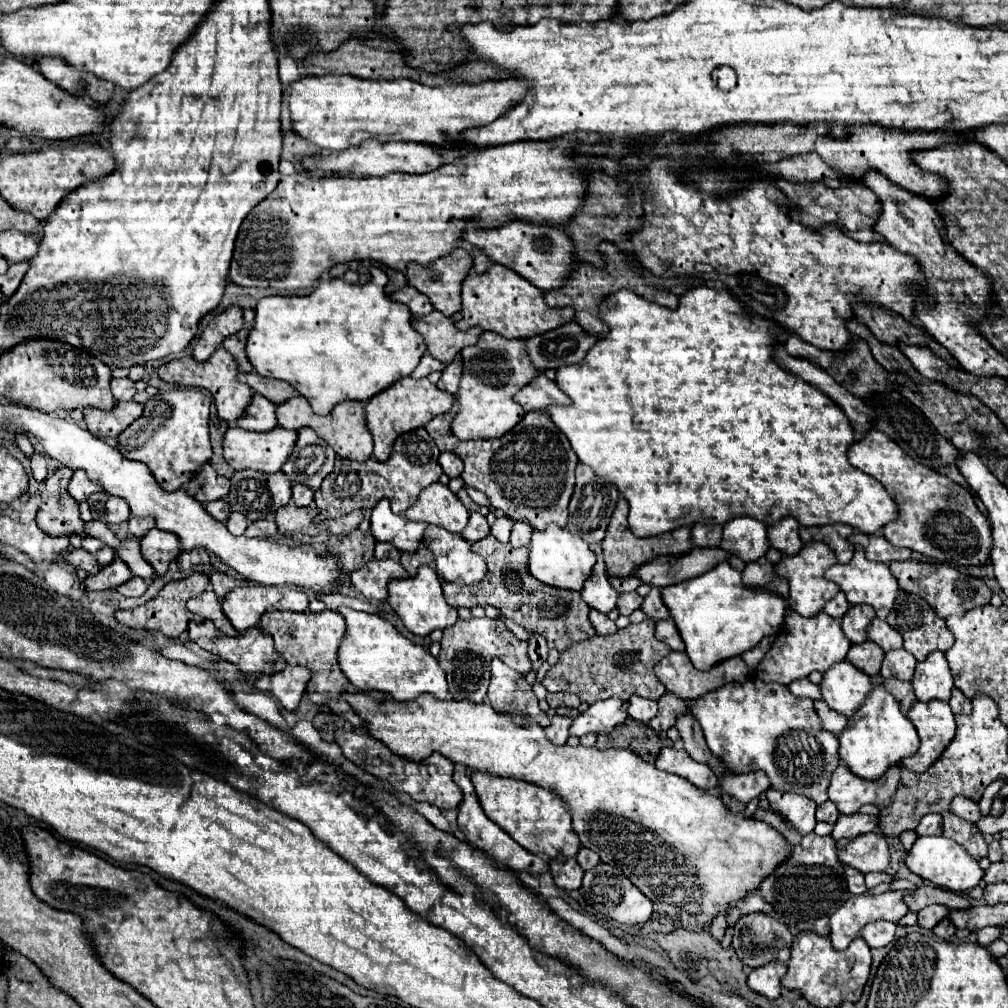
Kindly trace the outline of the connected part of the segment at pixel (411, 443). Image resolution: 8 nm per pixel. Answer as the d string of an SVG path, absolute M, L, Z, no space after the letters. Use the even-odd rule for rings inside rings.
M418 428L408 434L398 436L392 456L386 462L376 462L376 458L368 458L366 462L352 462L348 458L336 458L334 472L328 474L328 478L322 482L322 488L314 494L314 502L320 514L324 514L320 518L324 520L338 518L358 508L372 510L382 498L390 500L392 512L396 514L404 512L408 506L414 504L422 488L438 482L438 478L442 476L438 456L440 456L440 450L434 444L434 440L428 436L424 428Z

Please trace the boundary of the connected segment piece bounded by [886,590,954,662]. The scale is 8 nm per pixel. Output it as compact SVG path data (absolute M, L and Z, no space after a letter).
M904 590L898 592L898 598L894 600L892 612L888 614L886 622L888 622L894 630L898 630L898 632L902 634L902 638L904 638L904 648L906 648L908 652L912 652L918 662L922 662L930 652L934 652L934 650L946 652L946 650L950 650L952 644L954 644L954 634L946 628L946 622L934 614L934 610L928 606L926 600L922 600L920 596L912 594L912 592L910 592L910 594L904 592Z

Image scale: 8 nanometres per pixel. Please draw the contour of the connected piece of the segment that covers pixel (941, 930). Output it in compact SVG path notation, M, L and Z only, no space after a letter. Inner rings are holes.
M944 918L940 924L936 924L936 928L932 928L932 932L934 932L938 938L948 940L948 938L952 938L952 936L954 936L956 928L954 928L954 924L952 924L948 918Z

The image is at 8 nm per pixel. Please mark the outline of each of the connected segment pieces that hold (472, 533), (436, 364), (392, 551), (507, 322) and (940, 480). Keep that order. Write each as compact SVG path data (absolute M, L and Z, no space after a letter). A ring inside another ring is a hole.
M472 512L470 522L462 532L462 538L468 540L468 542L476 542L476 540L480 540L480 538L484 538L488 534L490 534L490 526L488 526L486 518L482 514L478 514L478 512Z
M424 354L422 356L422 360L420 360L420 364L416 366L416 370L412 372L412 378L424 378L424 376L428 376L430 372L434 372L434 370L444 370L444 364L440 362L440 360L436 360L436 358L432 358L430 354Z
M376 542L374 558L376 558L376 560L382 560L382 558L390 558L390 560L398 562L398 560L400 560L400 552L398 552L398 550L396 550L392 544L388 544L388 542Z
M492 264L484 274L468 274L462 282L462 320L456 322L456 328L460 330L480 326L482 330L492 330L504 338L528 338L558 328L568 320L574 320L574 308L546 306L540 288L502 264Z
M880 430L864 432L864 436L848 448L848 458L856 468L880 480L898 506L896 520L882 528L882 534L890 544L910 548L942 564L970 566L988 562L992 548L990 524L980 514L974 496L966 488L958 486L948 476L914 462Z

